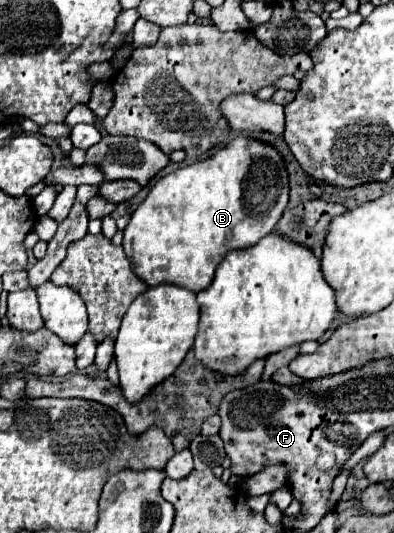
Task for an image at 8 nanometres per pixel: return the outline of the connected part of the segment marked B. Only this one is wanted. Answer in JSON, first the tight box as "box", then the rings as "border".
{"box":[123,136,289,294],"border":[[[241,136],[219,150],[213,158],[179,168],[161,178],[143,204],[139,204],[139,208],[133,212],[131,222],[125,228],[123,248],[131,260],[133,272],[147,286],[167,282],[197,294],[209,288],[215,268],[221,264],[223,256],[227,256],[231,250],[243,250],[257,244],[273,230],[287,206],[287,200],[289,178],[281,154],[273,146]]]}

